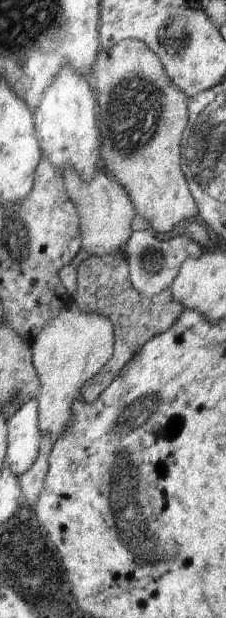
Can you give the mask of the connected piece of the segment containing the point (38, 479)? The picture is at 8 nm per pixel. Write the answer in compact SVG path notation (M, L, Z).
M49 435L41 436L41 445L37 461L31 465L31 469L27 473L23 473L18 481L22 491L22 501L27 507L33 511L37 505L37 499L43 491L45 477L47 477L47 469L49 469L49 454L53 449L54 438Z

